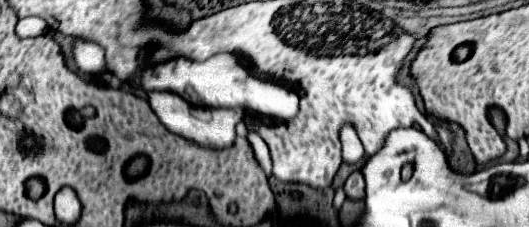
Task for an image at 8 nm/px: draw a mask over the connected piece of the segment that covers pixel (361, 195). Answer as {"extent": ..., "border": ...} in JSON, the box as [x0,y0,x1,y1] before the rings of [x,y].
{"extent":[343,170,365,200],"border":[[[359,170],[353,172],[347,178],[343,190],[345,190],[345,194],[347,194],[349,200],[365,200],[365,180],[363,180],[363,176],[361,176]]]}

